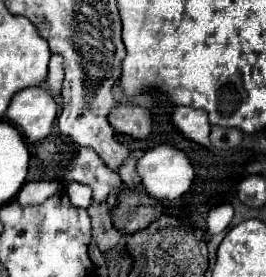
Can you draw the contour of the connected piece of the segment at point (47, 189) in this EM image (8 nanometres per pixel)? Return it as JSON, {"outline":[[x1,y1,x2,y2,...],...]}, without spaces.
{"outline":[[40,181,40,183,26,183,20,193,16,195,18,203,22,205,30,205,32,199,38,199,38,203,42,203,44,199,48,199,50,195,62,191,62,185,56,181]]}

